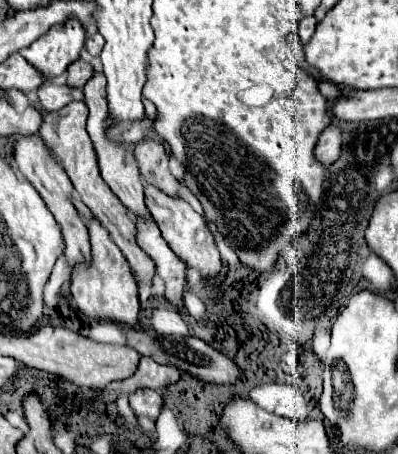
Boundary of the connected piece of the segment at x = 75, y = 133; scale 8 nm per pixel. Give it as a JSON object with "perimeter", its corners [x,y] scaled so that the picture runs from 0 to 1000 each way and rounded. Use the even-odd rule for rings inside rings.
{"perimeter":[[[88,227],[88,240],[108,253],[108,271],[98,284],[98,297],[113,306],[113,315],[123,315],[123,324],[133,324],[133,333],[143,333],[143,350],[153,350],[163,359],[163,377],[188,412],[188,421],[204,430],[209,447],[229,460],[229,469],[254,487],[254,496],[274,509],[279,526],[294,535],[294,544],[309,553],[309,562],[319,566],[344,619],[379,619],[389,588],[384,575],[354,553],[354,544],[344,544],[344,531],[334,526],[334,487],[319,474],[319,460],[309,456],[309,447],[289,434],[289,425],[274,416],[274,407],[254,394],[249,381],[249,363],[244,363],[244,341],[234,328],[234,315],[219,297],[219,236],[214,227],[178,227],[173,236],[158,236],[153,244],[113,244],[103,236],[103,227]]]}

